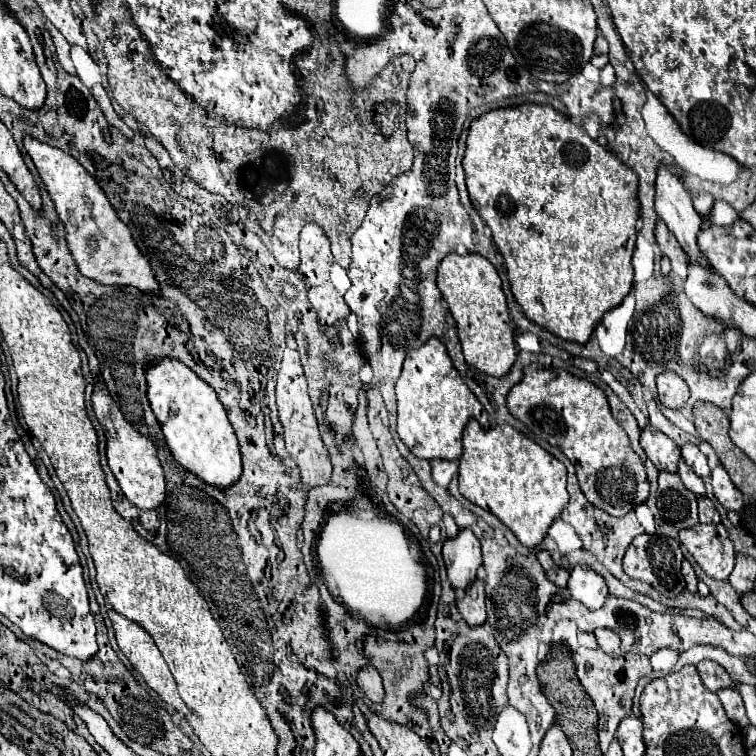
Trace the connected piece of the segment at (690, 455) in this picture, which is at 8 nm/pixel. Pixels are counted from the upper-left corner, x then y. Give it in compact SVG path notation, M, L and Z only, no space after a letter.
M692 443L682 445L682 459L696 471L698 477L702 477L702 479L710 477L710 467L706 463L706 457L698 451L696 445L692 445Z

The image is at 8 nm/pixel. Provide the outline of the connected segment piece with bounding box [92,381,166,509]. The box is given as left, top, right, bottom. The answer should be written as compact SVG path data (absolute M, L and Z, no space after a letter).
M96 381L96 385L94 385L92 409L106 433L108 467L112 469L122 493L138 509L156 509L164 501L164 495L166 495L164 471L156 457L156 447L150 443L150 439L138 435L138 431L134 427L130 427L130 423L124 419L124 415L118 409L114 409L112 397L110 397L108 389L102 387L100 381Z

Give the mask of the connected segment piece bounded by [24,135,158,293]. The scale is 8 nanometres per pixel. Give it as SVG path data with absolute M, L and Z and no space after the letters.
M24 135L24 149L32 157L40 179L54 201L56 213L66 229L68 249L80 273L104 285L132 285L146 293L158 293L158 283L150 263L138 251L130 229L118 219L98 181L74 157L58 147L44 145L42 141Z

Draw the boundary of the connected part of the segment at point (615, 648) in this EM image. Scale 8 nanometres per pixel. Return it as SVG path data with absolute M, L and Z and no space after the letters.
M596 629L594 635L596 635L596 641L598 641L598 645L600 645L600 649L604 653L608 653L610 657L620 657L622 655L620 639L618 639L618 635L614 635L614 631L610 631L610 629Z

